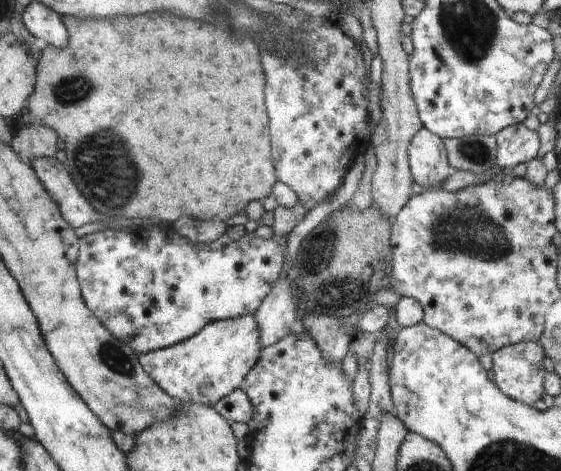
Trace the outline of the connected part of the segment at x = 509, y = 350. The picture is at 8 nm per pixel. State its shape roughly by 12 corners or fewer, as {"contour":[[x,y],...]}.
{"contour":[[534,340],[492,353],[496,385],[529,406],[544,393]]}

